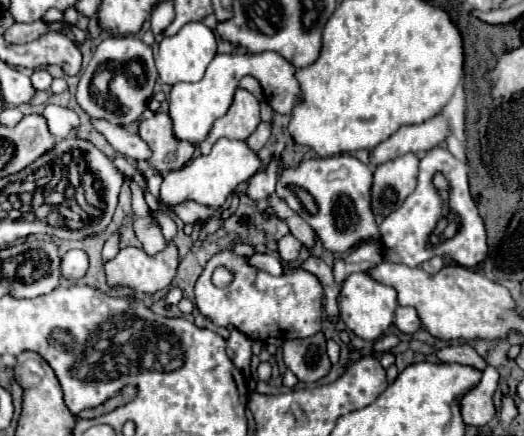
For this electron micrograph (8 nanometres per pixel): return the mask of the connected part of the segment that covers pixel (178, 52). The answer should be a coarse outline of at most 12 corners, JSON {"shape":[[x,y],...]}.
{"shape":[[203,22],[159,44],[163,84],[199,82],[217,52]]}

